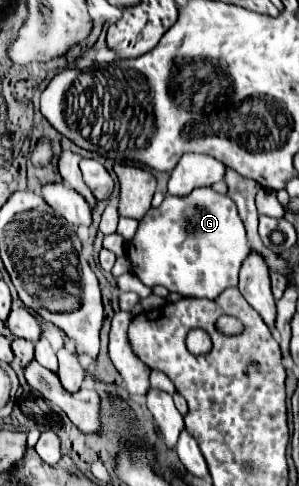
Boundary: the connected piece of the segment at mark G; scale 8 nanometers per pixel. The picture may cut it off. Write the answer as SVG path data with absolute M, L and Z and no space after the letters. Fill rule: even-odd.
M210 186L194 188L186 196L168 194L158 208L150 208L140 220L128 244L132 272L148 288L166 286L194 298L214 300L228 286L238 286L238 272L250 256L244 222L232 198L214 192Z

